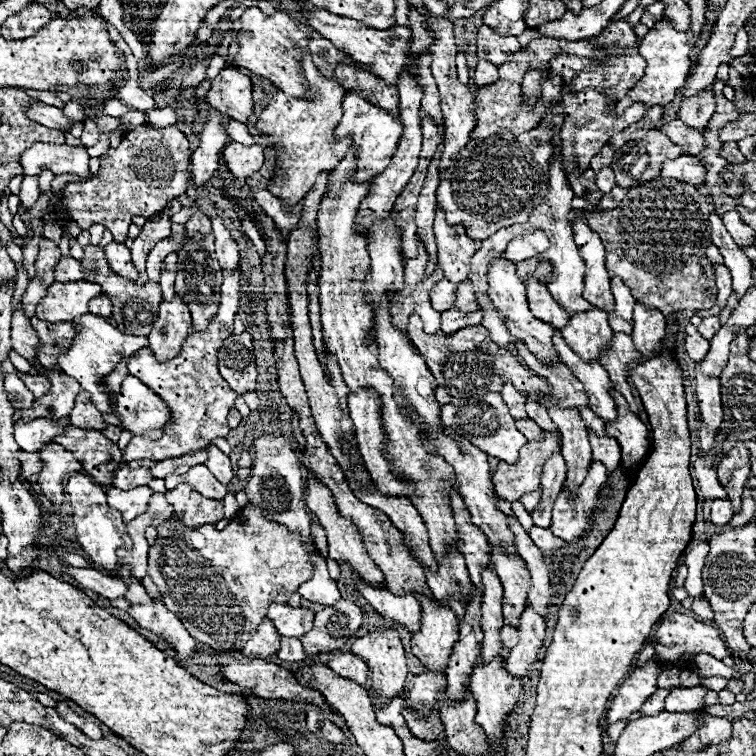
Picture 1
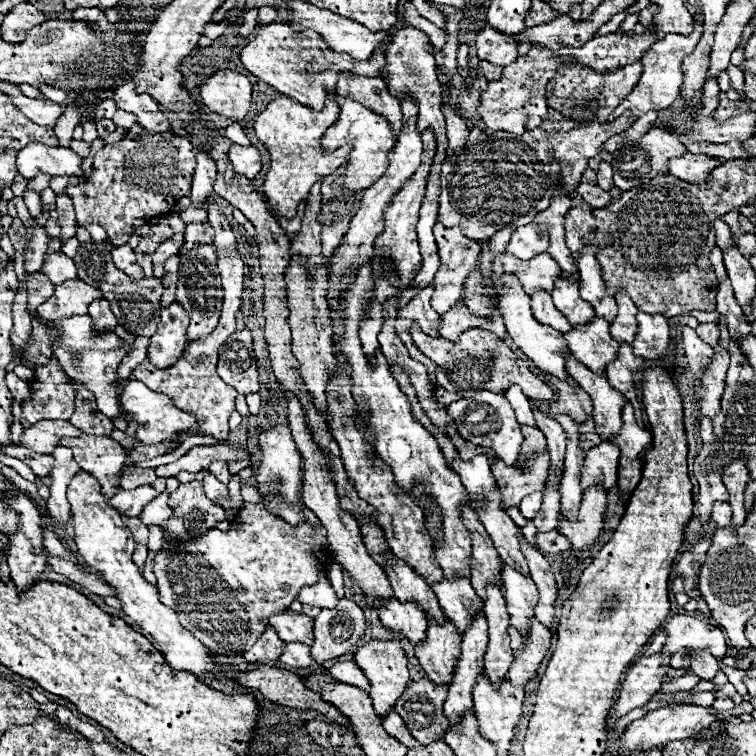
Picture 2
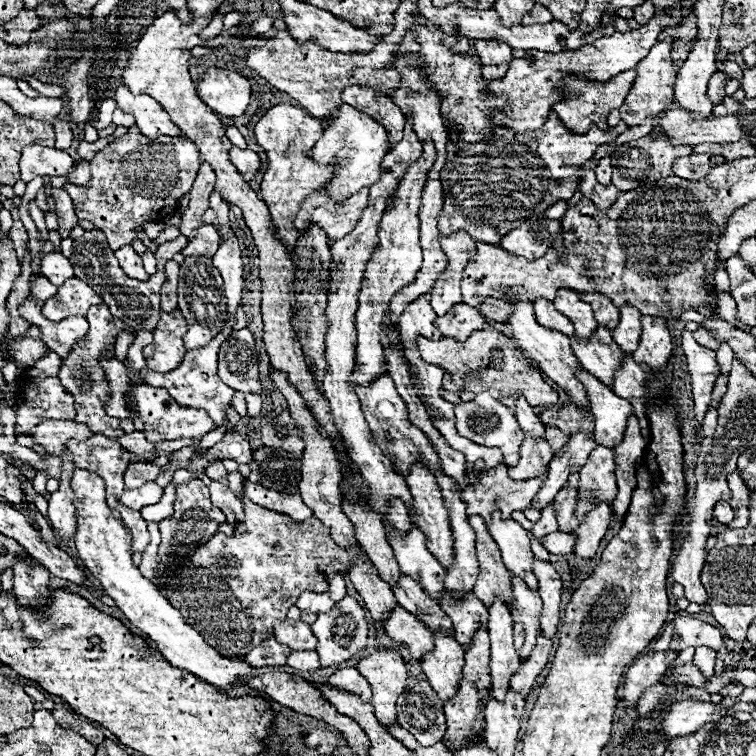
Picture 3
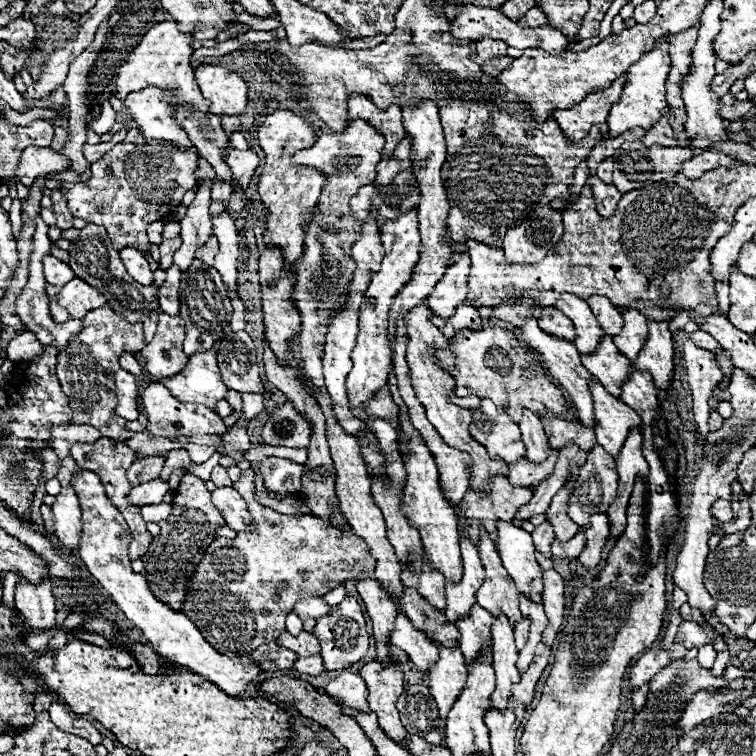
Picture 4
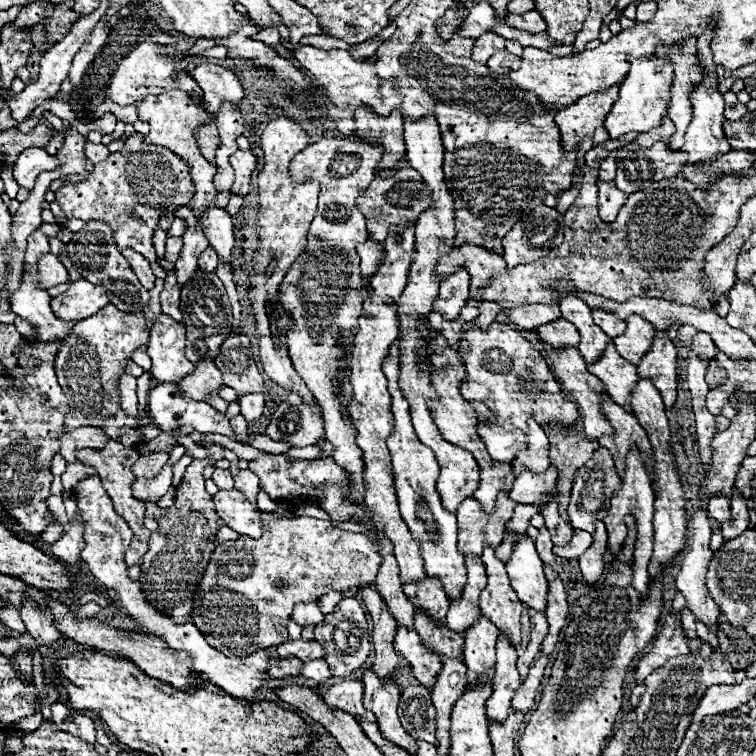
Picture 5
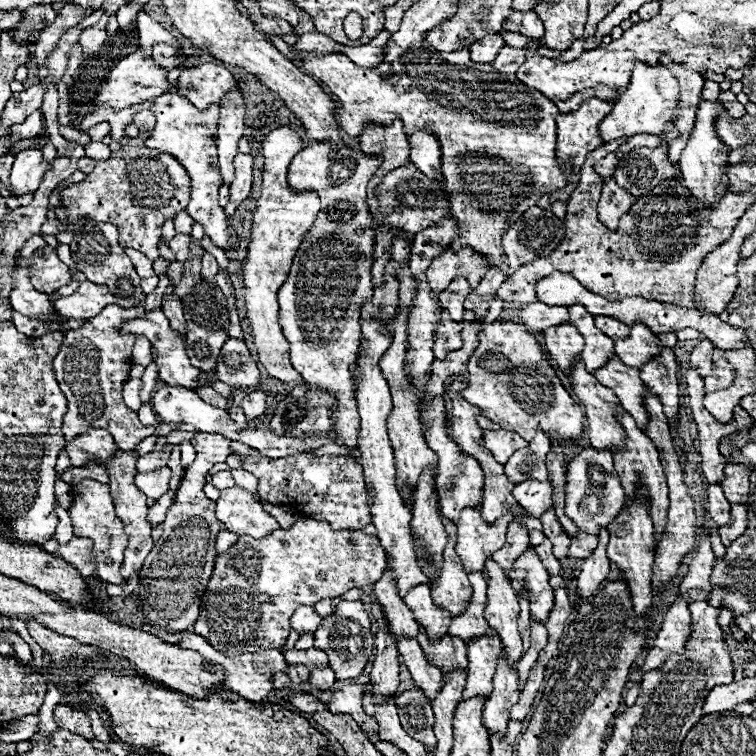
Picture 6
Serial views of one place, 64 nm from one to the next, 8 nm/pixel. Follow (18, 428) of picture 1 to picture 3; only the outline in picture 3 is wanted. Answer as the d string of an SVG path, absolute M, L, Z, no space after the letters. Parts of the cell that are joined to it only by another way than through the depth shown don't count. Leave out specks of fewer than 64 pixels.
M46 420L44 424L38 424L32 434L32 438L52 456L60 456L60 452L66 450L66 442L70 438L86 440L88 436L94 436L94 432L88 426L76 424L72 420Z

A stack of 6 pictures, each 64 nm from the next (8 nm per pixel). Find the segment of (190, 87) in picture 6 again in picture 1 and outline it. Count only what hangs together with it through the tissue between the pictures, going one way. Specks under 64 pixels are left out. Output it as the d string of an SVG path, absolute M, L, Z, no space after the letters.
M232 68L220 70L220 74L212 80L210 90L206 92L206 102L218 112L246 122L252 112L250 78Z

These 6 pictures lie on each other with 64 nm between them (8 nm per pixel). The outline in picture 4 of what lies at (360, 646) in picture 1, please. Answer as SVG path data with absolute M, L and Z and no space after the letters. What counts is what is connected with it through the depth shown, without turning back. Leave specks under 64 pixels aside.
M368 662L360 670L360 676L368 686L368 706L372 712L378 714L380 726L388 736L392 736L392 740L406 746L408 732L400 724L396 710L396 702L404 692L404 672L396 662L392 662L390 666L382 666L380 662Z

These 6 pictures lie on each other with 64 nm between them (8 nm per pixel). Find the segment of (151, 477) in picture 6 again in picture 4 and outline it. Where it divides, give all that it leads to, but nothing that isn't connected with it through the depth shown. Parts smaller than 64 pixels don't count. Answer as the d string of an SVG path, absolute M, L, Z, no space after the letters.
M156 478L156 480L144 482L144 484L132 486L132 490L130 490L130 494L128 494L128 500L130 500L132 504L136 504L136 506L160 504L166 492L168 492L168 482L162 480L162 478Z

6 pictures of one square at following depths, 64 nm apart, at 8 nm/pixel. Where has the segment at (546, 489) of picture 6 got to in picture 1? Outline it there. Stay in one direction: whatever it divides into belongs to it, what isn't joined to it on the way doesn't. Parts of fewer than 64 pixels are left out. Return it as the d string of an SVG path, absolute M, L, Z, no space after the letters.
M516 420L516 428L526 436L526 440L540 440L540 426L532 420Z

